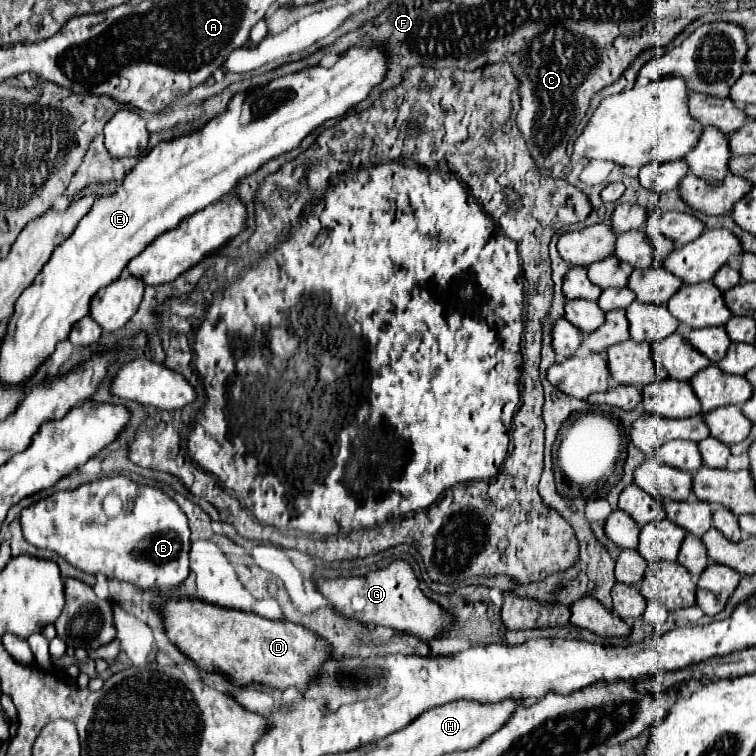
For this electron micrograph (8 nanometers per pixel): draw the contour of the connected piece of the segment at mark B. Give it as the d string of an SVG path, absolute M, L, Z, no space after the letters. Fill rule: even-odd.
M125 476L115 478L99 478L87 484L81 484L73 490L61 490L55 492L49 498L43 498L21 512L21 528L23 536L29 544L37 548L47 548L57 552L61 558L65 558L71 566L97 574L103 572L107 578L117 578L131 582L143 590L149 588L175 588L179 586L187 574L189 574L189 526L187 516L181 512L177 502L173 502L165 492L153 486L141 486L141 494L133 490L133 482ZM109 492L117 492L123 500L123 512L117 518L109 518L103 512L103 498Z

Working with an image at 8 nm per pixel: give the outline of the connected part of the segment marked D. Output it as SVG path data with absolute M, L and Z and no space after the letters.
M201 600L167 602L161 606L161 610L163 610L163 616L167 618L165 628L167 628L167 636L171 638L171 642L187 658L191 658L199 668L221 674L233 686L261 684L261 686L277 688L277 690L297 688L299 694L305 694L305 690L311 686L311 682L319 678L323 664L333 658L331 644L327 640L319 638L309 628L287 622L287 620L267 620L255 612L243 612L243 610L235 610L235 608L227 608L227 606L211 606Z

